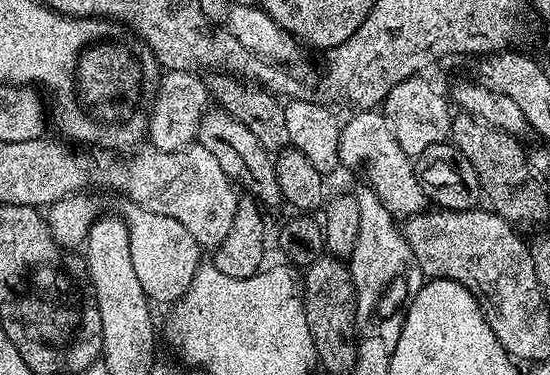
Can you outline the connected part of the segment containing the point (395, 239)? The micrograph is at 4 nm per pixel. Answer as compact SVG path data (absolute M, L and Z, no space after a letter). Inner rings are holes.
M364 184L361 190L355 191L358 200L358 240L347 263L352 273L354 288L357 290L357 319L371 319L384 289L395 278L405 278L409 291L415 292L422 285L422 275L418 260L414 260L414 252L410 252L410 244L404 239L404 231L397 215L384 207L380 197L372 191L372 187Z

